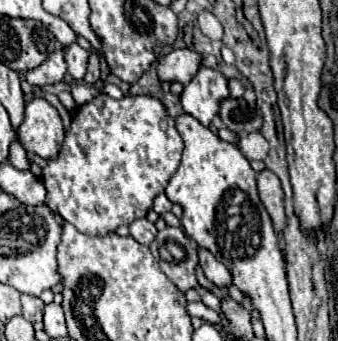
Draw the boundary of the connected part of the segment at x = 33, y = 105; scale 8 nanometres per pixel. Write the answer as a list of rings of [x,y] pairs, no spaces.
[[[34,98],[26,104],[24,120],[18,126],[20,144],[26,152],[50,160],[58,154],[64,142],[64,128],[58,110],[44,98]]]

